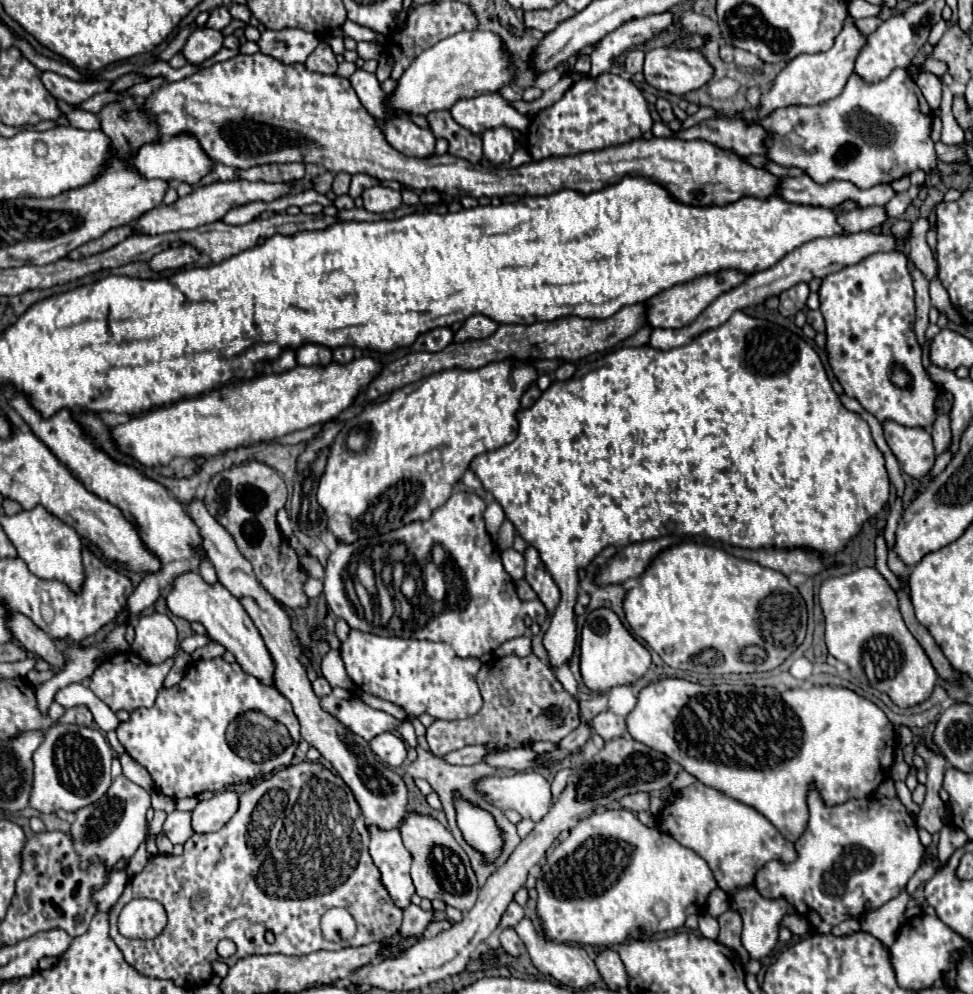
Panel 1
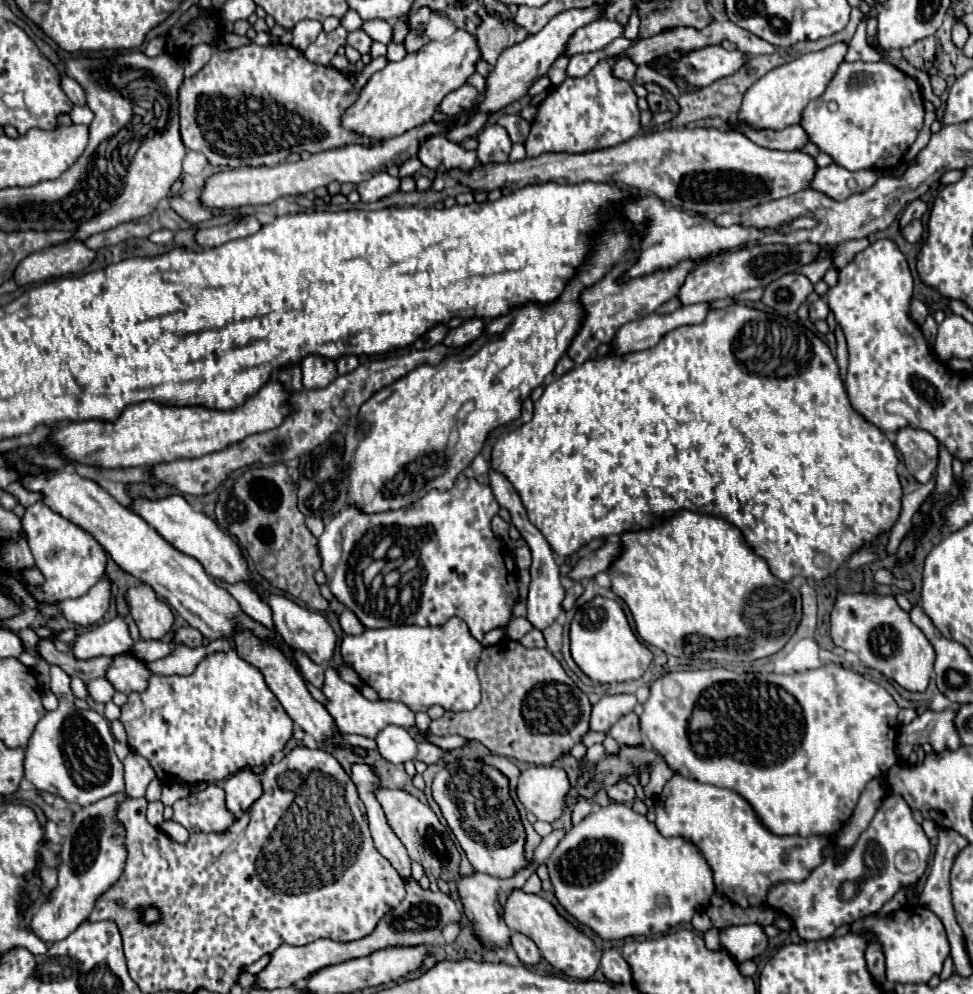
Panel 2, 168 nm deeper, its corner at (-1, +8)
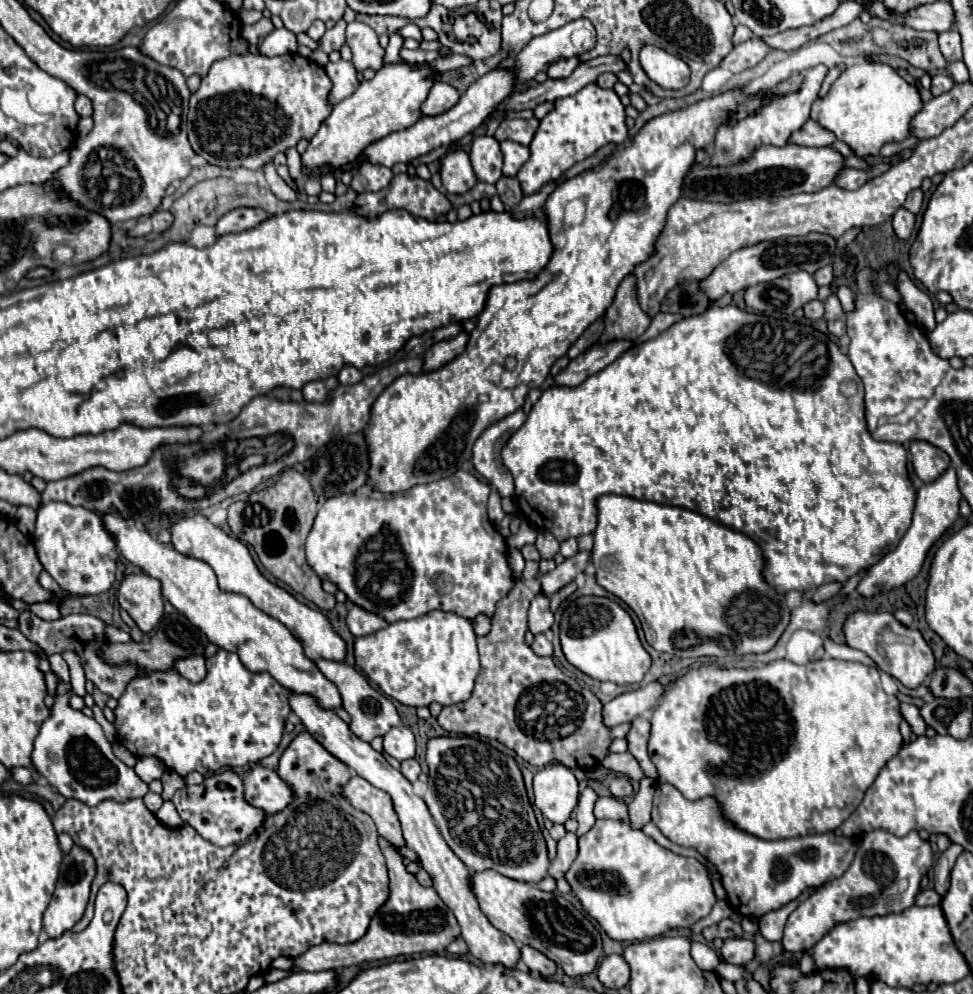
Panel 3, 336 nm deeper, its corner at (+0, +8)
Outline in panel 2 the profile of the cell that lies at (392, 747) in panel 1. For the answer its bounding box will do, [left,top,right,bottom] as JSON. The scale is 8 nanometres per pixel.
[377,726,417,764]

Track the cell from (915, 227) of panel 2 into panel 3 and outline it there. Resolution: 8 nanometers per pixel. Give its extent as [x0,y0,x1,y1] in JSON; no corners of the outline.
[892,208,914,240]

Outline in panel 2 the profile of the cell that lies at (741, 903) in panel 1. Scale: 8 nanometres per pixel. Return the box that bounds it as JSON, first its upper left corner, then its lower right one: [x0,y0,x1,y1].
[721,924,767,960]

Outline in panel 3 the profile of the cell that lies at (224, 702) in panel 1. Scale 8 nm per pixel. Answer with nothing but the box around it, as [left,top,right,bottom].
[114,650,290,776]

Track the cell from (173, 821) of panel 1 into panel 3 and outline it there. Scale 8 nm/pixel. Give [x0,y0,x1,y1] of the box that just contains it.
[172,768,266,846]

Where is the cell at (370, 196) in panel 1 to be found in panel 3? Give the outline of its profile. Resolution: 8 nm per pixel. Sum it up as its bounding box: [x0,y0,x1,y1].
[352,162,392,194]

